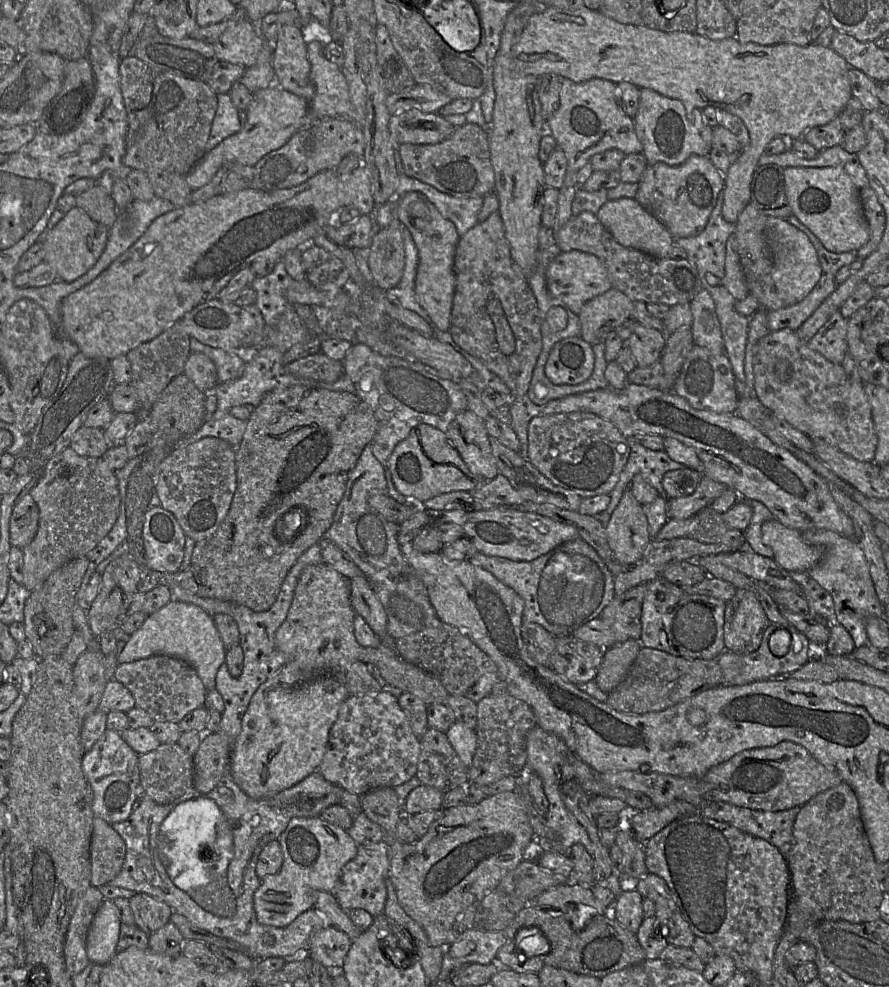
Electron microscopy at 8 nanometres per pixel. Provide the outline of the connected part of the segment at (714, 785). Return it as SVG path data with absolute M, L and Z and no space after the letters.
M791 741L744 750L711 767L701 777L625 770L600 773L600 778L609 786L646 794L655 807L676 800L684 800L696 807L719 801L763 811L800 807L817 794L843 782L837 772L820 763L805 747Z

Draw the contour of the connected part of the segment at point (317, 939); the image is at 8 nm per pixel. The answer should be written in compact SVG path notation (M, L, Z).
M324 927L315 931L307 945L309 957L326 968L342 967L352 939L343 931L332 927Z

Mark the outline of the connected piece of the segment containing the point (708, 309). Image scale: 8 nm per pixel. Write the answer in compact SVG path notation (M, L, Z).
M702 289L690 302L693 315L691 332L694 345L707 348L714 354L724 352L724 341L715 303L710 293Z

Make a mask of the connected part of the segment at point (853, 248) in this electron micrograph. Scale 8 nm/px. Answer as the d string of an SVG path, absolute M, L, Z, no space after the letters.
M785 167L785 192L793 215L833 253L856 252L870 237L857 185L841 167Z

